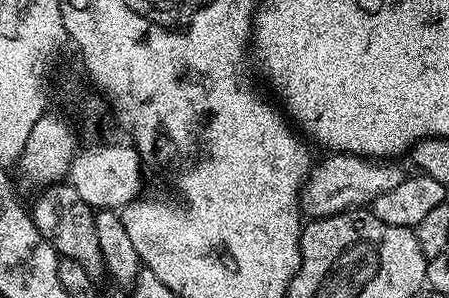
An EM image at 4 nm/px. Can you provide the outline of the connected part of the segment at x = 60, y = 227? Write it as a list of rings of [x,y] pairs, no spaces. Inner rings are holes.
[[[61,182],[43,188],[34,197],[34,208],[32,207],[32,215],[34,217],[34,225],[40,230],[40,234],[56,251],[59,257],[67,256],[72,258],[72,262],[80,262],[80,266],[84,266],[84,270],[88,270],[88,274],[95,280],[101,281],[104,276],[104,265],[102,262],[102,254],[100,250],[100,238],[96,232],[96,218],[94,217],[95,209],[88,206],[88,202],[84,202],[84,198],[80,198],[80,194],[76,194],[76,190],[68,182]]]

